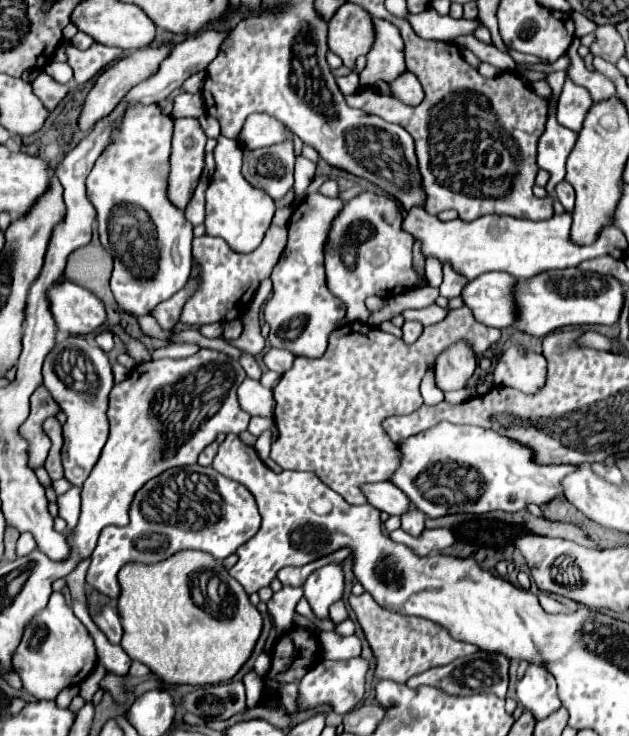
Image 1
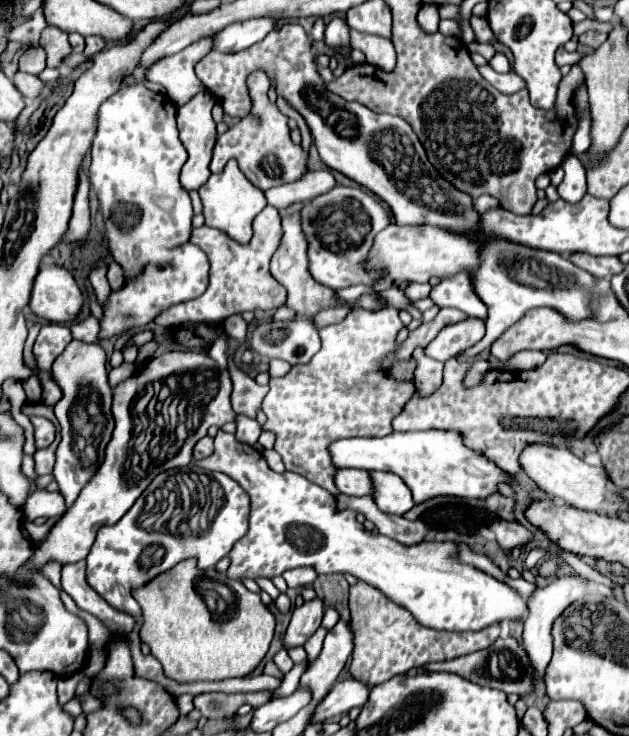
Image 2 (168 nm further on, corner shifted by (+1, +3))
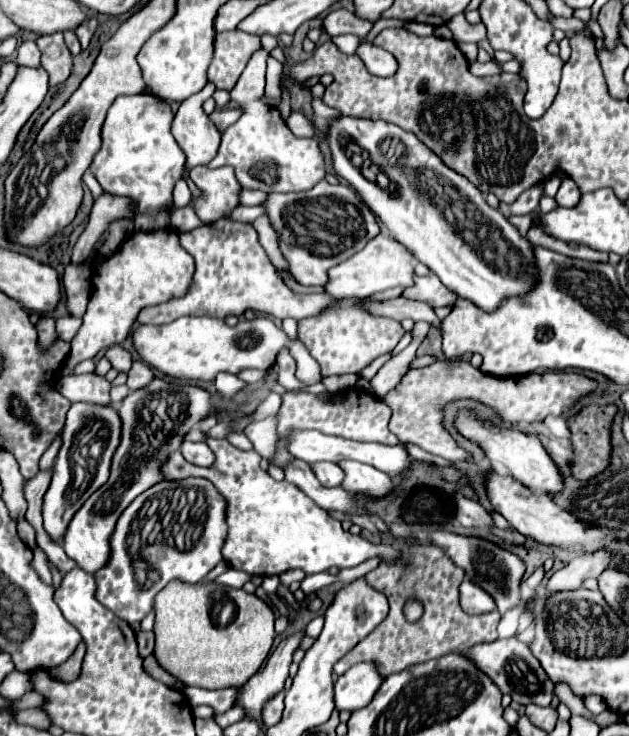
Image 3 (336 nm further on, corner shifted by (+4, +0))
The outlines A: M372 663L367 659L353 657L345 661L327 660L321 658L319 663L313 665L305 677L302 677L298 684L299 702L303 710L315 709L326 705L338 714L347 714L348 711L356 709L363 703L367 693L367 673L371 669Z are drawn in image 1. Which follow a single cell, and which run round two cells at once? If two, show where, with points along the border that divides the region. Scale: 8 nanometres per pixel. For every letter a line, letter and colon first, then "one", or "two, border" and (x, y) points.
A: one

